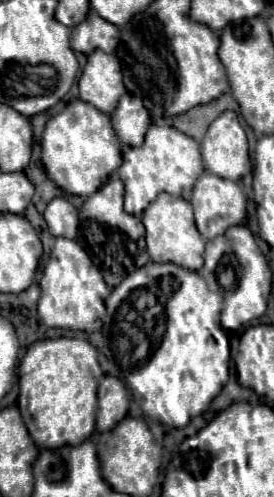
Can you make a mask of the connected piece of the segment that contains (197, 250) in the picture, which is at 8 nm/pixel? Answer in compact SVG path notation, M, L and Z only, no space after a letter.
M161 193L145 211L143 225L147 229L147 253L157 263L175 263L191 271L199 271L203 267L203 249L205 239L199 235L193 219L191 203L179 197L171 197L169 193Z

